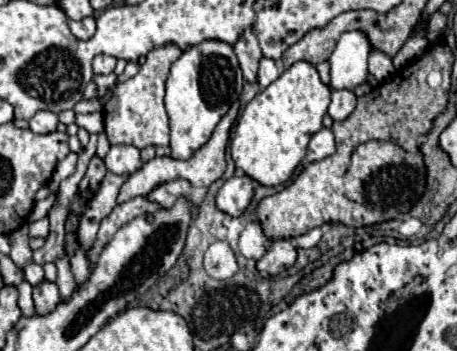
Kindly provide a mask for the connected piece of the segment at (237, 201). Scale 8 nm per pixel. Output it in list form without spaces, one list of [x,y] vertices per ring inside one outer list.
[[[248,175],[230,177],[216,195],[216,205],[220,211],[240,217],[244,209],[250,205],[254,195],[254,181]]]

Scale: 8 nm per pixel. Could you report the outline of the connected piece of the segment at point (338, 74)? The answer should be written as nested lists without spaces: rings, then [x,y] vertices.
[[[348,31],[340,37],[330,63],[330,89],[354,91],[368,77],[368,39],[360,31]]]

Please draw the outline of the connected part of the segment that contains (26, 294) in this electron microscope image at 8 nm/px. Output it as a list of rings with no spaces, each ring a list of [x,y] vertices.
[[[28,281],[20,283],[18,287],[18,307],[22,311],[24,317],[32,317],[34,315],[34,303],[32,303],[32,285]]]

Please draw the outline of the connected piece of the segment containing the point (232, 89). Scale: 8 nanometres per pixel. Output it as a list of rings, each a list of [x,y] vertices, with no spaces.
[[[200,43],[182,53],[166,81],[166,113],[170,119],[170,157],[190,159],[212,135],[218,121],[242,93],[242,71],[236,53],[226,43]]]

